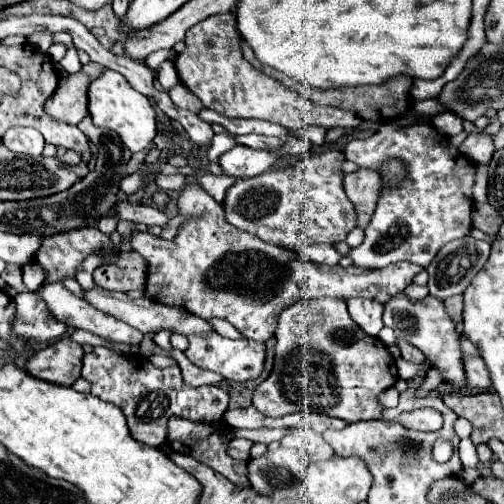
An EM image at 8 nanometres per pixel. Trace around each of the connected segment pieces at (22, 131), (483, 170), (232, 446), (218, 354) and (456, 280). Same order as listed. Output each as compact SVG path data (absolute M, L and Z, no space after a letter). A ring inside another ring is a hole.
M13 127L5 133L3 143L15 151L15 153L23 153L23 155L41 155L43 147L45 147L45 139L43 135L39 135L39 131L29 129L29 127Z
M477 163L475 173L475 185L473 185L473 199L475 201L487 201L487 163Z
M239 437L239 439L231 439L227 453L229 453L233 459L249 461L249 451L251 451L251 447L253 447L253 441Z
M211 333L209 337L197 337L191 335L189 337L189 349L185 351L187 359L191 363L195 363L201 369L209 369L215 371L219 375L223 375L227 381L247 381L247 379L255 379L259 377L259 373L263 371L263 361L265 361L265 345L263 343L255 343L251 339L227 339L221 335Z
M471 235L447 243L427 267L429 295L435 299L461 295L477 271L487 263L489 249L489 243L477 241Z

